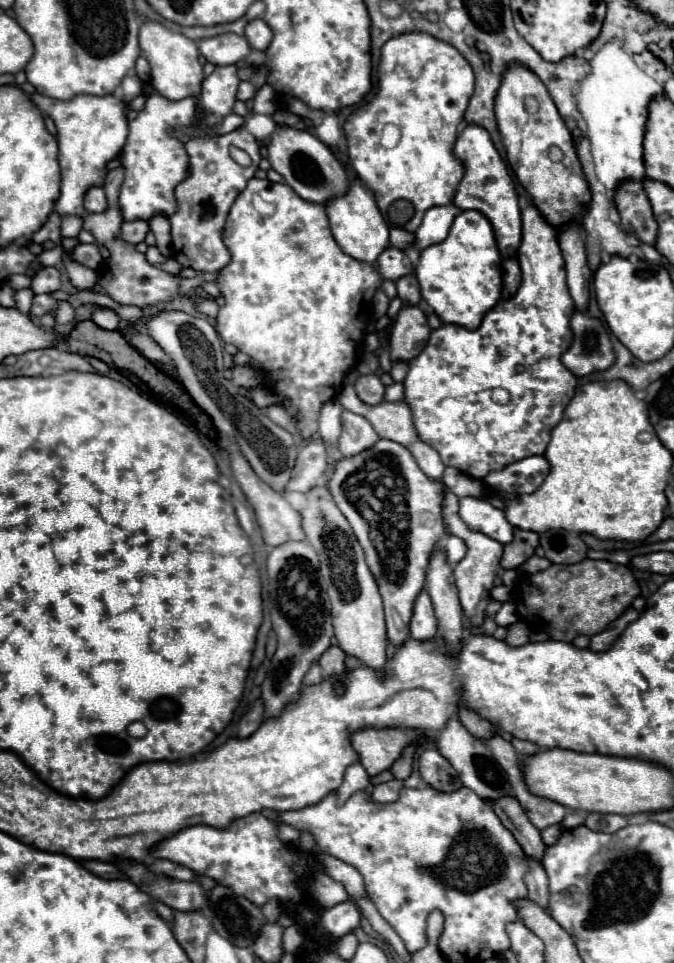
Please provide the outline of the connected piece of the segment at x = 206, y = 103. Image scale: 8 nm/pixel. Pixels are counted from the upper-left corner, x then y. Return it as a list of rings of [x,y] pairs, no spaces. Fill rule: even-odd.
[[[236,65],[216,67],[214,73],[204,79],[200,103],[208,113],[206,123],[210,127],[218,125],[232,111],[232,105],[236,101],[238,83],[240,79],[236,75]]]

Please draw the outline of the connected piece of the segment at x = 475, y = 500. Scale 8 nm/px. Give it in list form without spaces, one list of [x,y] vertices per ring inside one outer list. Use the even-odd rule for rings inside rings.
[[[462,497],[458,515],[472,531],[480,531],[498,543],[510,543],[514,527],[506,521],[504,511],[490,505],[484,497]]]

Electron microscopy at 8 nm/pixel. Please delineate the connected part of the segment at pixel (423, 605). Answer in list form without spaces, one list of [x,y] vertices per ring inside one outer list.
[[[422,591],[414,603],[414,615],[410,621],[410,635],[416,641],[432,641],[438,635],[432,601],[426,591]]]

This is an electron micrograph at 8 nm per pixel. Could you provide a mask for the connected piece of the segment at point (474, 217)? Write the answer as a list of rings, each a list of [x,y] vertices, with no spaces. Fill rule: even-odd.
[[[462,211],[456,215],[448,237],[420,253],[416,277],[424,301],[434,313],[452,325],[478,329],[482,317],[498,303],[502,289],[502,265],[490,221],[480,211]]]

